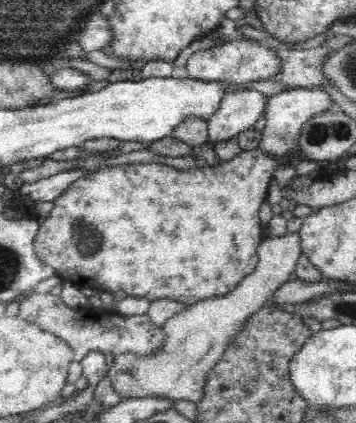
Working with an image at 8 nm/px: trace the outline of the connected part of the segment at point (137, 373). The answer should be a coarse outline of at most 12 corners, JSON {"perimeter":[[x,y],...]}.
{"perimeter":[[296,232],[264,237],[232,292],[168,318],[107,372],[123,400],[200,402],[252,313],[290,281]]}

